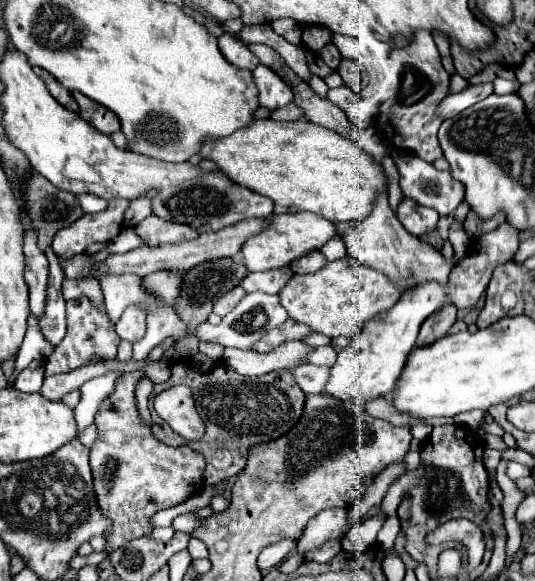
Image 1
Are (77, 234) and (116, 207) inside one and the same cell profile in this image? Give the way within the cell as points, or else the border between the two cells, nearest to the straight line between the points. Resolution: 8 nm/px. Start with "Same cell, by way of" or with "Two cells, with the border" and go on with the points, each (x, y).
Same cell, by way of (98, 222)

